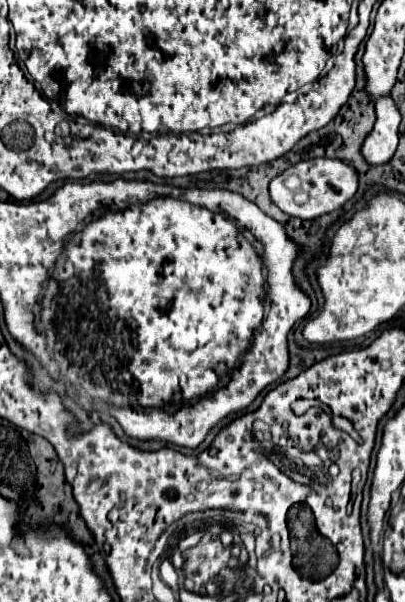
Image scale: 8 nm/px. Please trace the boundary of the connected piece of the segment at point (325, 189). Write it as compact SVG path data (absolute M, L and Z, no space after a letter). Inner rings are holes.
M313 158L307 162L299 162L297 166L287 168L281 176L271 180L271 200L289 216L295 218L303 218L303 220L313 220L319 218L323 214L329 214L337 208L341 208L347 200L351 200L355 196L359 188L359 174L357 170L353 170L353 166L349 166L343 160L333 160L333 158ZM291 176L297 176L301 180L301 184L293 184L293 180L289 180Z

